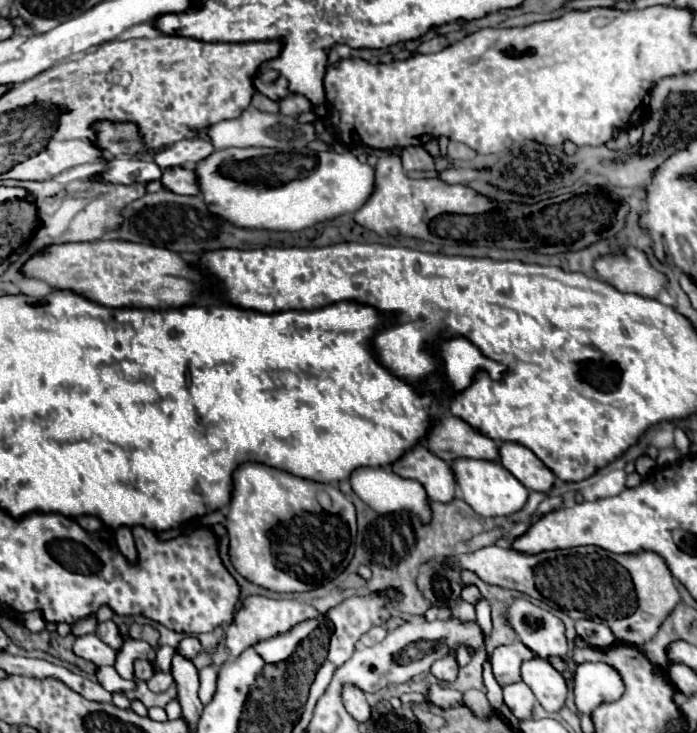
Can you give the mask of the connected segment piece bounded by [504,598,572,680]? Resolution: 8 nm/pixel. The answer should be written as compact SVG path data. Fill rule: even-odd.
M514 598L510 604L508 604L508 610L506 610L506 620L508 624L514 628L514 632L518 634L518 640L522 644L526 644L526 648L530 648L536 656L540 658L550 658L550 656L556 656L560 658L562 662L566 662L566 670L562 672L564 680L570 680L572 678L572 670L570 670L570 650L568 650L568 638L566 638L566 628L564 628L564 622L560 618L556 618L554 614L530 604L528 600L522 600L522 598Z

